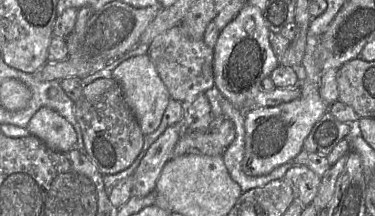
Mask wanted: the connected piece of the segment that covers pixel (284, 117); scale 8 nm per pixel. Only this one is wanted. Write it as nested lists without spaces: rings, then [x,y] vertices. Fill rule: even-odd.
[[[307,33],[307,43],[302,66],[296,70],[301,96],[295,100],[272,107],[261,107],[244,114],[245,153],[243,171],[249,176],[262,176],[276,167],[292,161],[303,149],[303,142],[315,123],[328,110],[319,93],[320,67],[318,64],[319,38]]]

